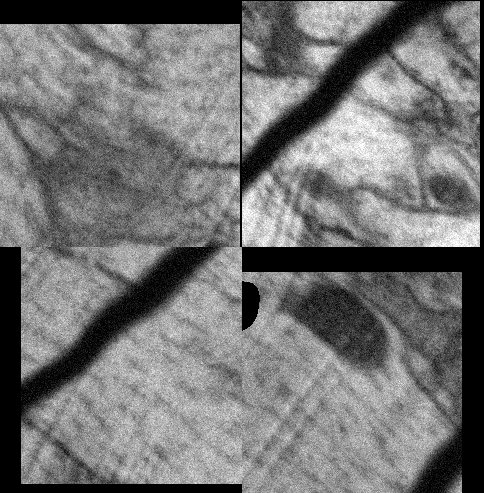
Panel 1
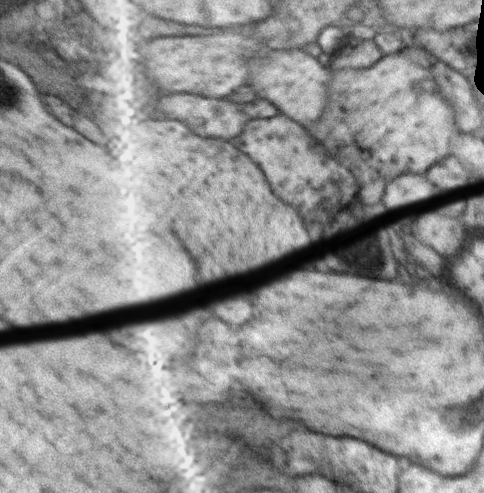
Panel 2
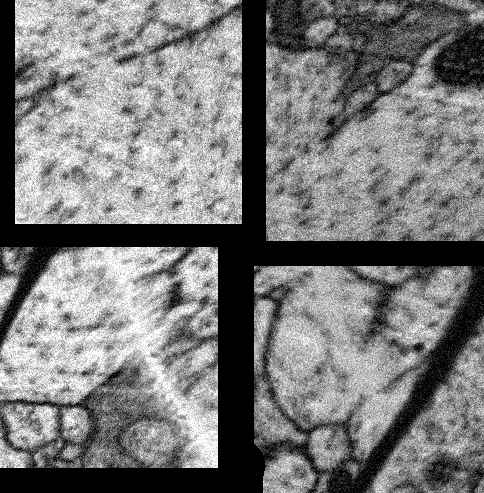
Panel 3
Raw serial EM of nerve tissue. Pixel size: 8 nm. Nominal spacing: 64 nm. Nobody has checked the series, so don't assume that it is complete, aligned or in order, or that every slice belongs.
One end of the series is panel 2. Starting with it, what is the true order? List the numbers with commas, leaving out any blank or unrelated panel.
2, 3, 1

